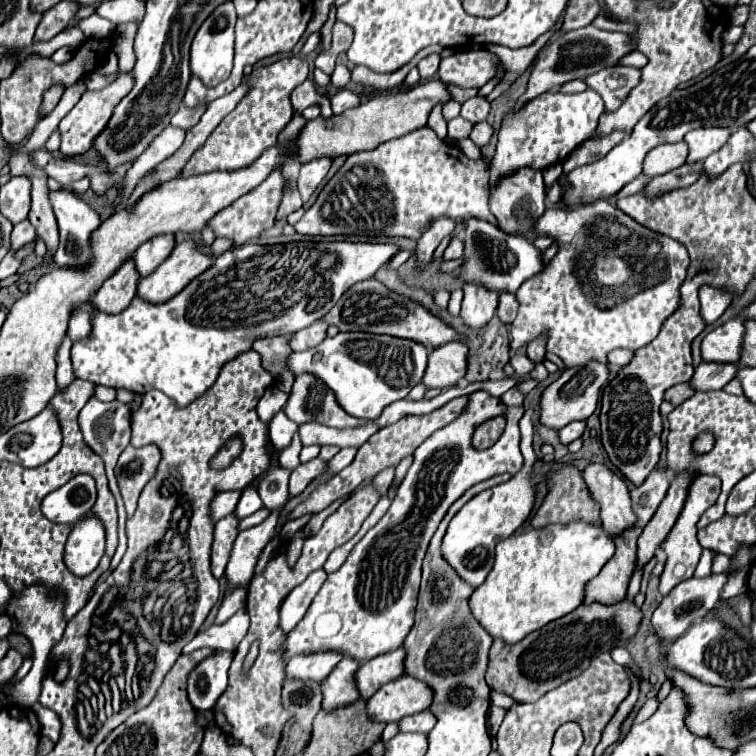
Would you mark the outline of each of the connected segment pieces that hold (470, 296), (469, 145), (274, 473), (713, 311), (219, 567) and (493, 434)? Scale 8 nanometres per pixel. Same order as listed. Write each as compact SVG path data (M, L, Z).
M464 284L464 300L462 300L462 318L472 328L482 328L496 314L498 294L486 292L486 288L478 288L478 284Z
M470 138L460 140L460 142L458 142L458 146L462 148L462 152L464 152L470 160L478 160L478 158L480 158L480 160L484 160L484 158L482 158L482 154L480 154L480 148L478 148Z
M274 468L264 478L256 482L256 490L268 510L274 510L278 506L284 506L288 500L288 478L290 470L286 468Z
M700 286L700 304L702 304L702 318L706 324L712 324L719 319L725 310L729 307L733 296L726 290L720 288L708 288Z
M230 514L216 522L214 530L214 544L212 544L212 574L220 580L224 576L226 564L230 560L232 544L238 536L238 516Z
M498 416L498 418L492 418L492 420L484 422L482 426L478 426L474 432L474 448L486 450L486 448L494 446L496 440L504 432L504 424L506 424L506 420L502 416Z

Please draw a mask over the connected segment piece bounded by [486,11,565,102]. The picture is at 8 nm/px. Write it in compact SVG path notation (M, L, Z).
M565 11L562 13L556 26L554 26L552 30L546 32L546 34L540 36L532 46L514 50L499 44L486 44L487 50L496 54L502 60L502 63L507 70L504 80L487 96L489 102L492 102L508 90L513 82L528 69L538 52L551 41L554 36L559 34L564 21L564 16Z

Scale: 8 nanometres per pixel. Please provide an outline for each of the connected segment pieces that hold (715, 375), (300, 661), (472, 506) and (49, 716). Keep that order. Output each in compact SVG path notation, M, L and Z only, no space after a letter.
M702 362L690 380L696 392L722 390L738 372L738 364L718 364L718 362Z
M312 652L302 656L292 656L286 664L286 674L300 680L326 680L334 670L334 664L342 660L342 652Z
M534 409L525 411L519 422L521 433L520 450L524 454L524 466L518 474L514 474L508 482L488 488L468 500L466 506L460 508L460 512L452 518L448 532L442 542L442 554L450 562L450 566L458 572L462 580L466 580L472 586L480 586L490 568L494 566L494 548L500 540L508 538L514 534L530 516L536 500L536 482L534 482L534 464L536 464L536 454L533 448L534 427L532 416Z
M38 702L38 704L34 704L34 708L32 708L32 710L36 712L36 716L38 716L38 720L40 720L42 736L50 738L50 740L56 744L56 742L58 742L58 738L60 738L60 718L58 718L58 714L54 714L52 710L44 708L40 702Z

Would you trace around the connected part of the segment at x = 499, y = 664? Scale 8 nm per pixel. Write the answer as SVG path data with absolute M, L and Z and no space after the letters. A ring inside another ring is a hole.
M628 600L610 606L582 604L564 618L558 618L552 624L546 624L546 628L522 638L518 644L506 644L504 640L494 638L488 656L486 684L490 690L512 696L516 702L536 702L552 688L582 674L590 666L592 658L602 652L610 652L620 644L620 640L628 644L638 632L640 622L642 610Z

